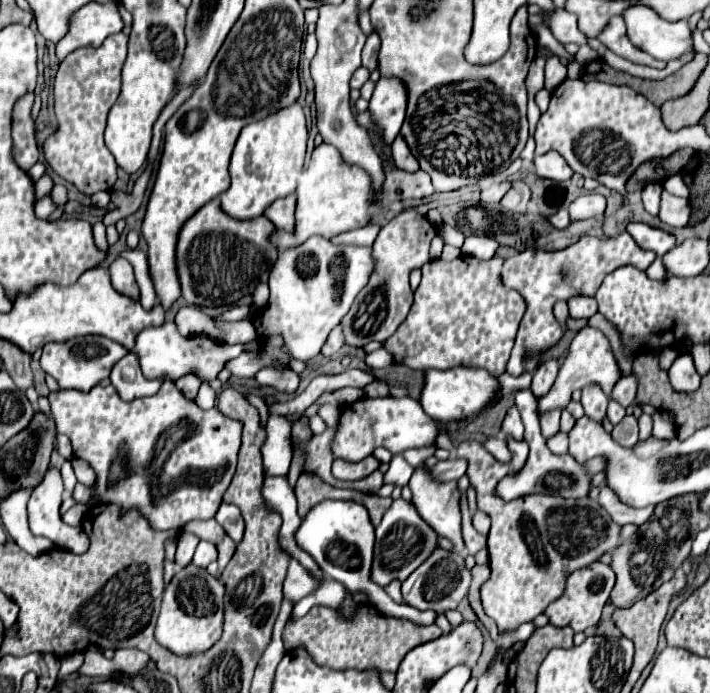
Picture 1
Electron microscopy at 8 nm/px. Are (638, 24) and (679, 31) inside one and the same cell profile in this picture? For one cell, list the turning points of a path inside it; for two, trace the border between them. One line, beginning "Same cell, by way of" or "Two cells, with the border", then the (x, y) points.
Same cell, by way of (659, 37)

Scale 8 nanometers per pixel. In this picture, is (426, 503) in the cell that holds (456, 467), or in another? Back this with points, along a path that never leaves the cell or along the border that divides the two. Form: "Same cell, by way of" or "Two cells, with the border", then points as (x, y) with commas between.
Two cells, with the border (430, 469), (430, 476), (432, 477), (432, 480), (438, 481), (440, 484), (448, 483), (449, 481), (458, 482)

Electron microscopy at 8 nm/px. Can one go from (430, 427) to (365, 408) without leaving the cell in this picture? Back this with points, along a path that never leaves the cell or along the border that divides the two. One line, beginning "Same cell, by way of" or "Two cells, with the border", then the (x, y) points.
Same cell, by way of (405, 429), (384, 419)

